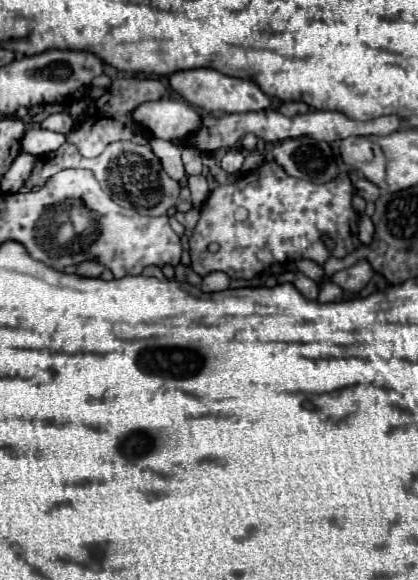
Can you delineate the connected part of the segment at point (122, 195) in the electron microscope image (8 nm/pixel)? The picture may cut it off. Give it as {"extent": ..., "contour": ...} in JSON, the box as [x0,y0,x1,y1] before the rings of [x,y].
{"extent":[27,140,179,216],"contour":[[[129,140],[111,142],[99,156],[85,158],[79,154],[75,144],[63,144],[51,158],[47,158],[43,164],[35,164],[31,176],[27,178],[27,186],[43,186],[53,174],[65,170],[65,168],[89,168],[101,188],[123,208],[135,208],[139,214],[147,216],[161,216],[165,214],[177,200],[179,200],[179,184],[171,180],[165,170],[161,168],[159,158],[151,152],[149,146],[135,144]]]}

